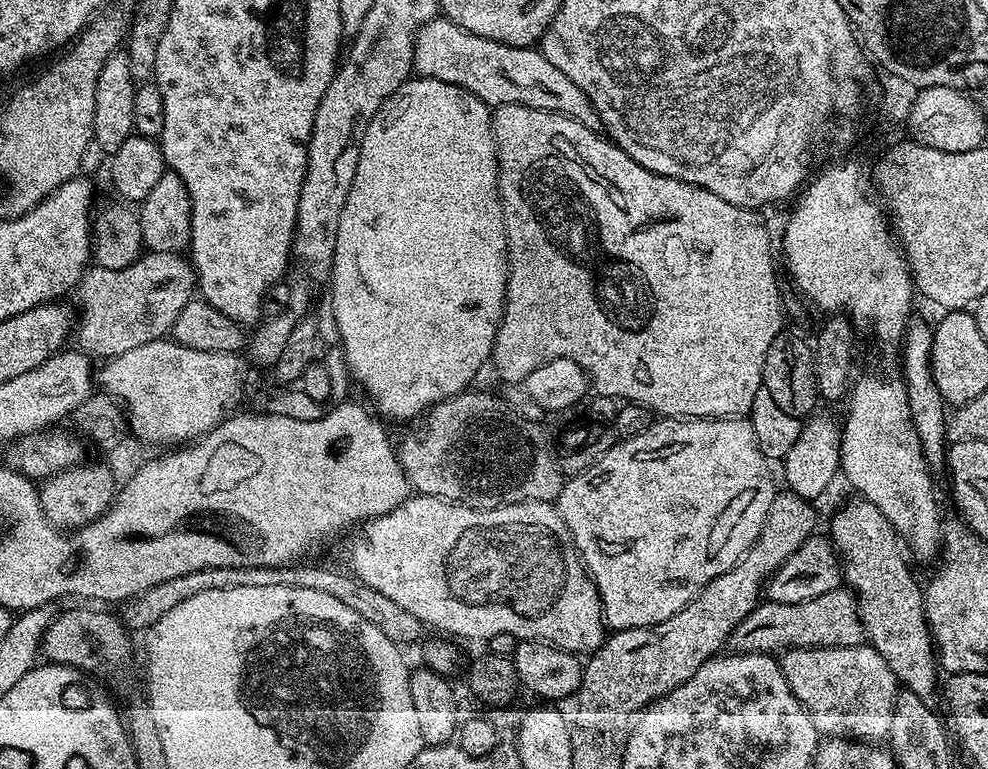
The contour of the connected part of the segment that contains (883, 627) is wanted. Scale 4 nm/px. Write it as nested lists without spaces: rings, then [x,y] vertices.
[[[852,499],[856,500],[842,505],[840,512],[833,514],[830,541],[840,558],[843,583],[858,601],[863,635],[882,654],[886,666],[890,666],[903,687],[932,698],[938,692],[938,652],[924,613],[924,588],[912,577],[905,545],[886,514],[869,500]]]

